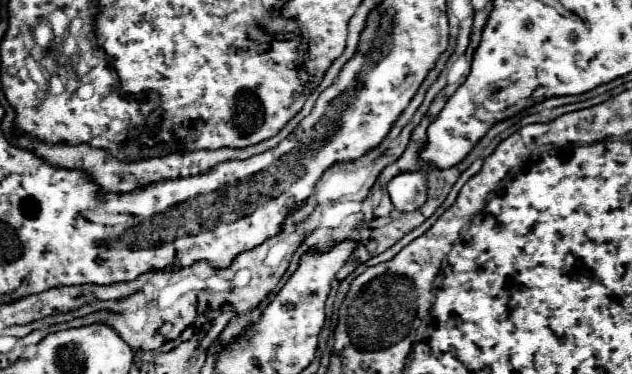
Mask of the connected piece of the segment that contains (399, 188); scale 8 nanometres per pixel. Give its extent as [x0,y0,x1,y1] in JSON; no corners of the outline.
[387,171,427,213]

